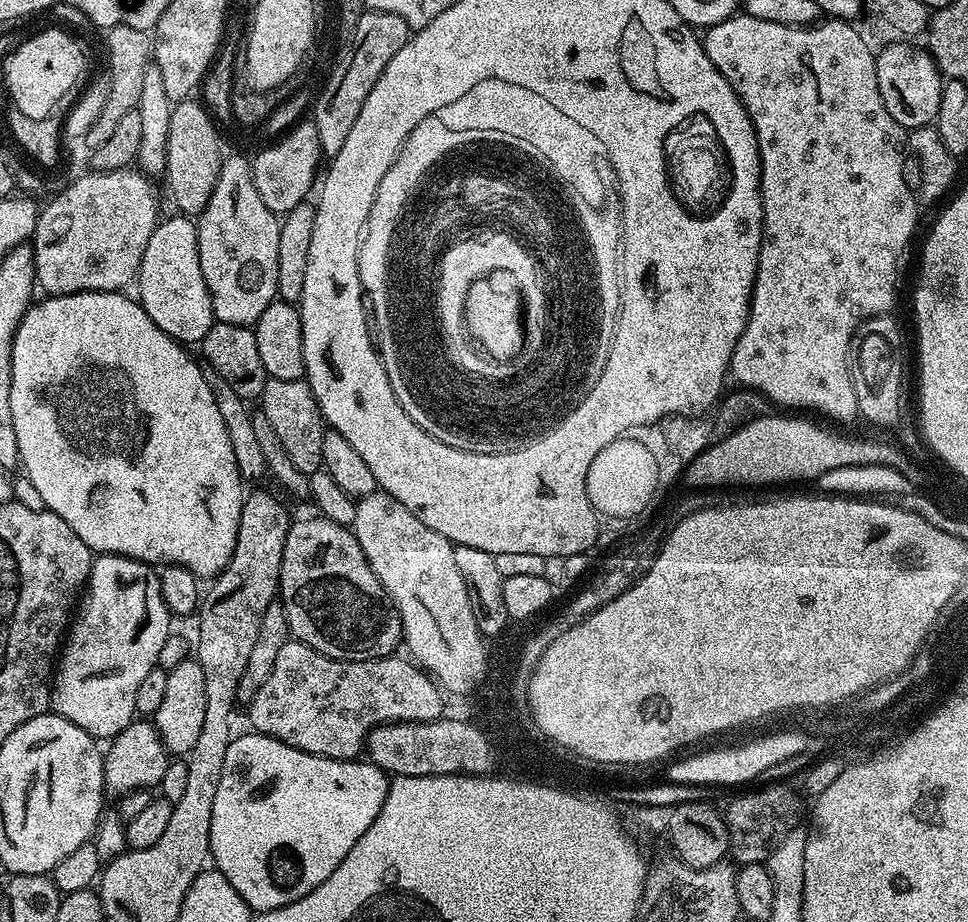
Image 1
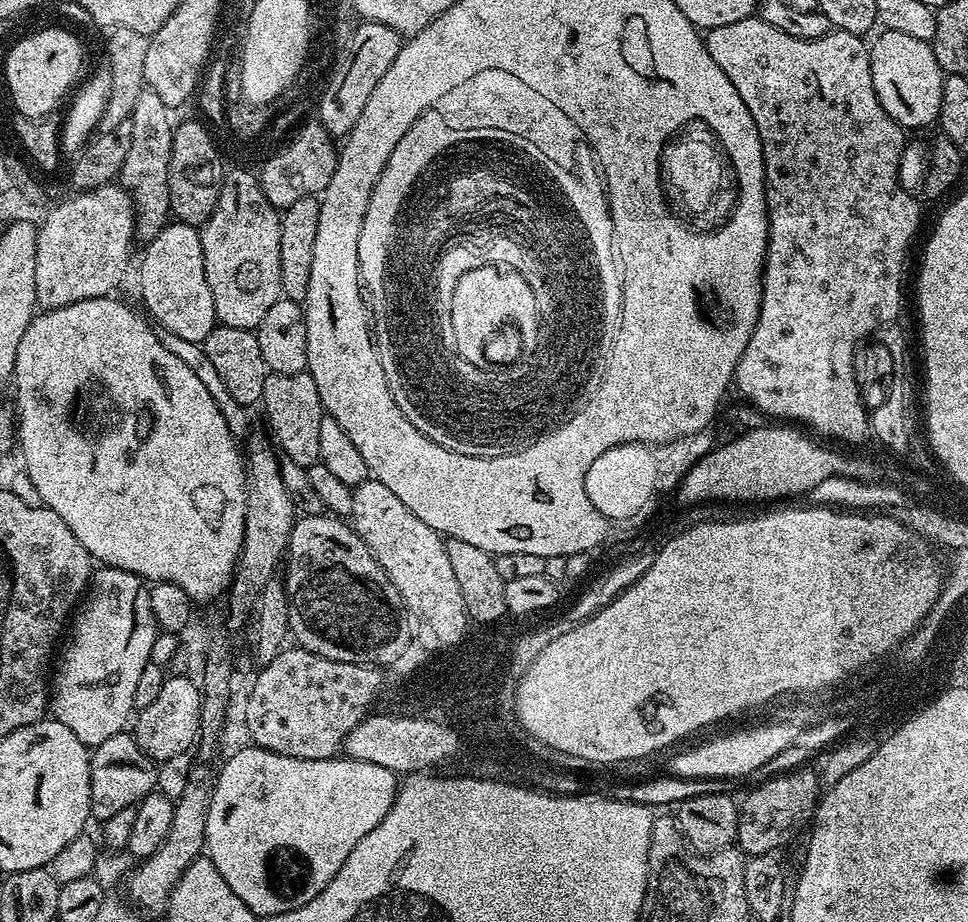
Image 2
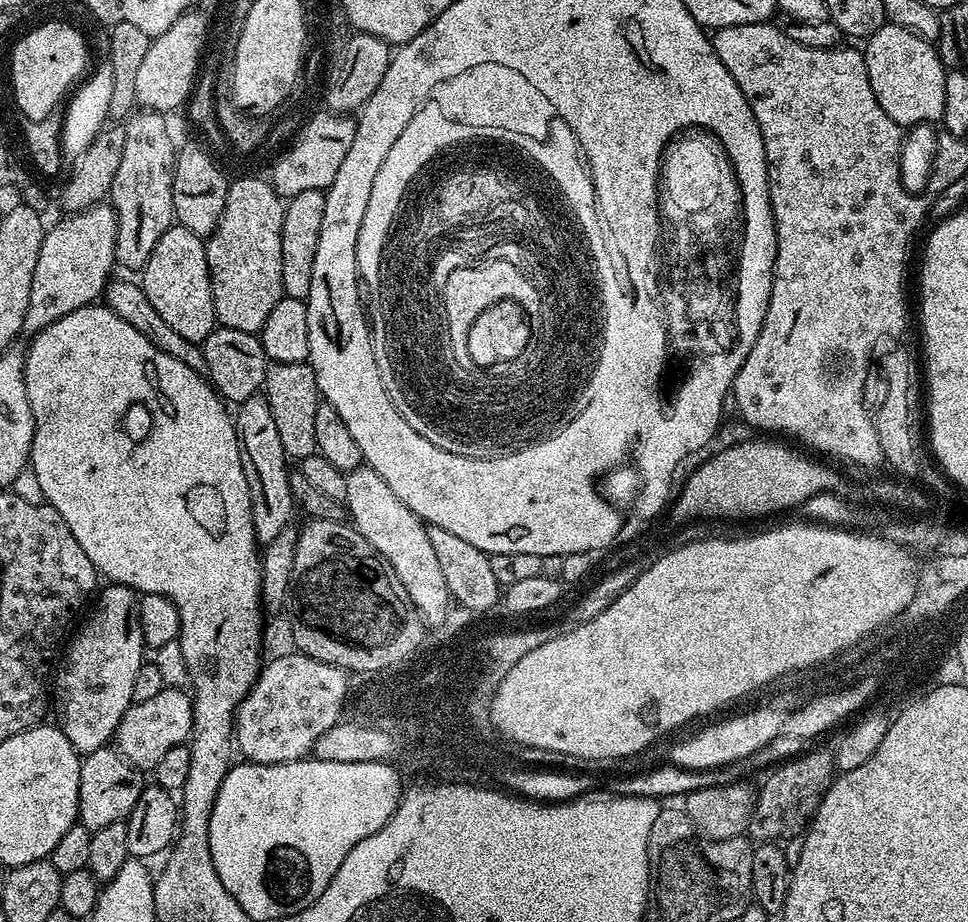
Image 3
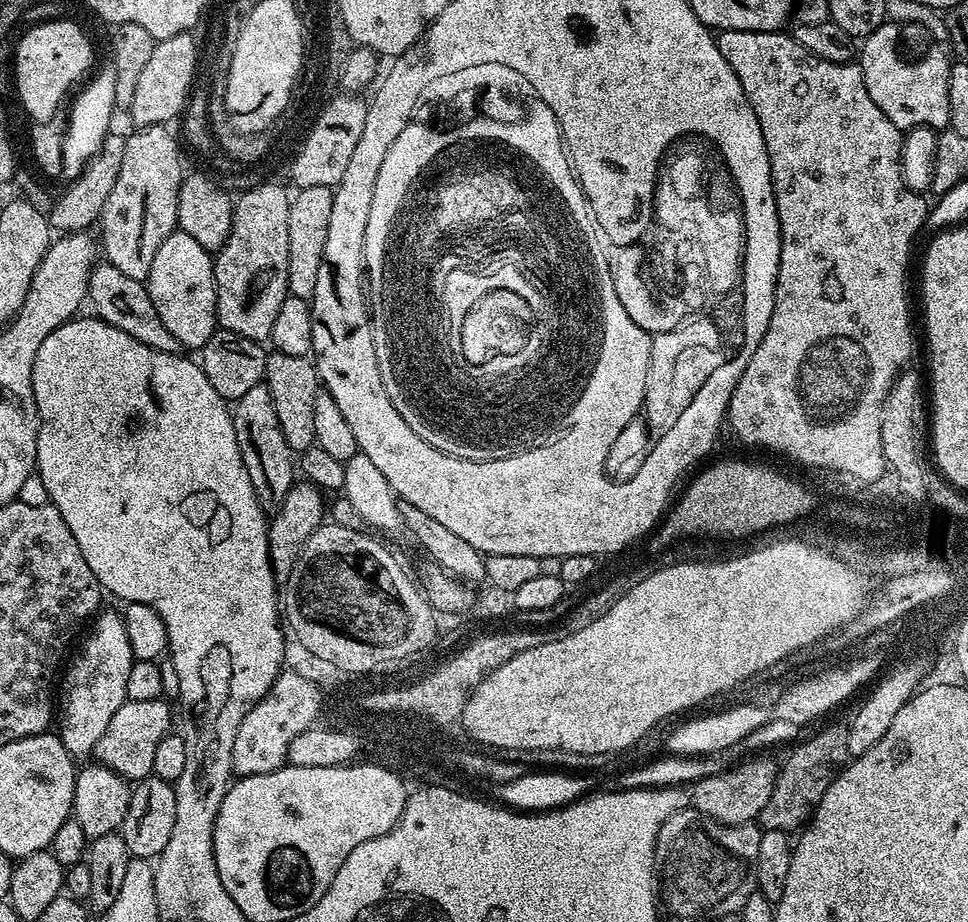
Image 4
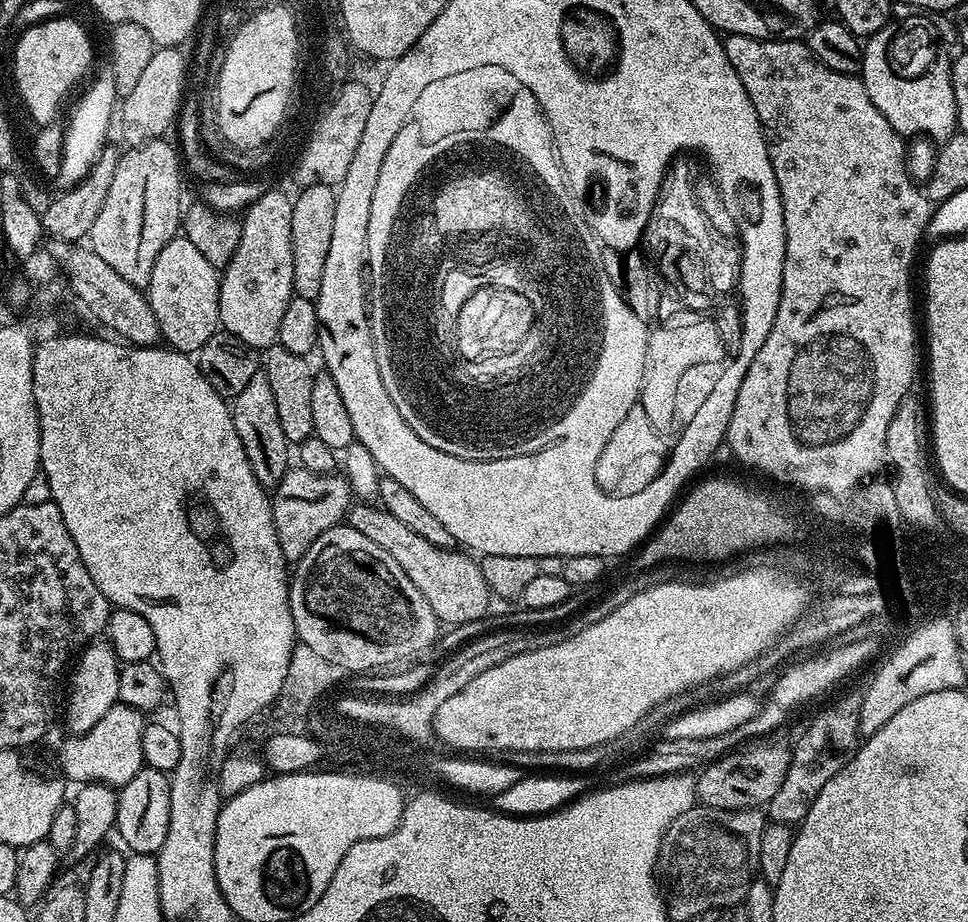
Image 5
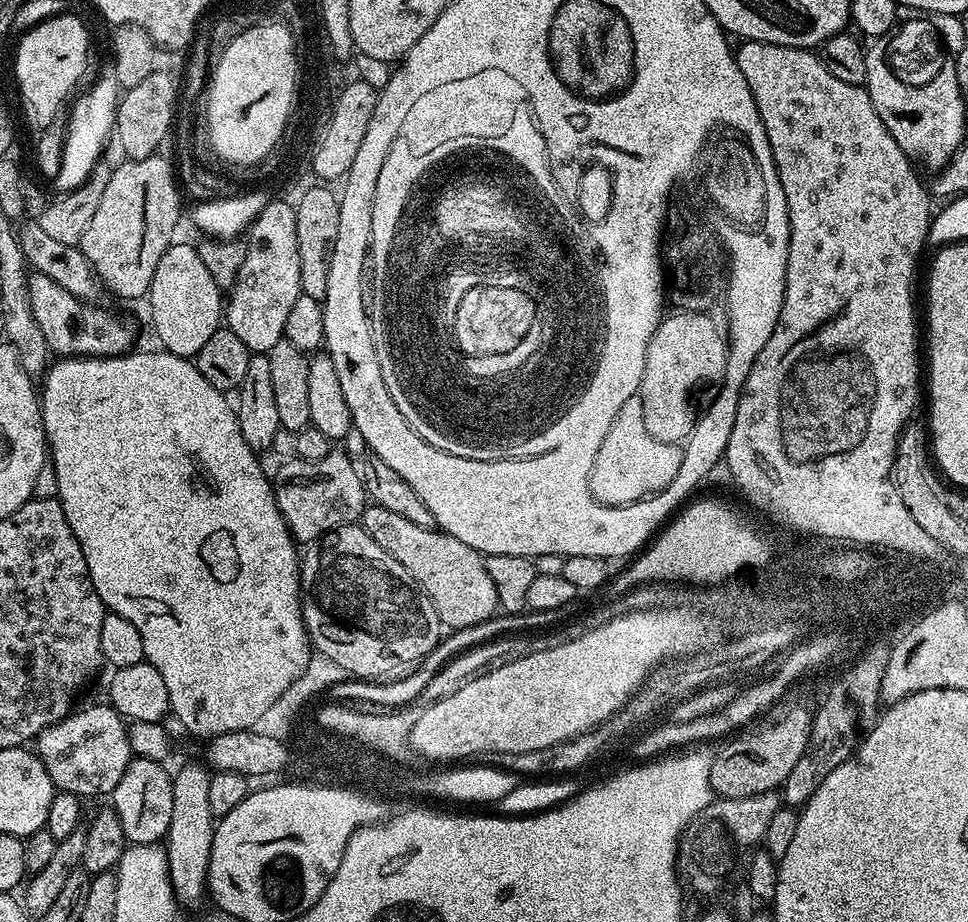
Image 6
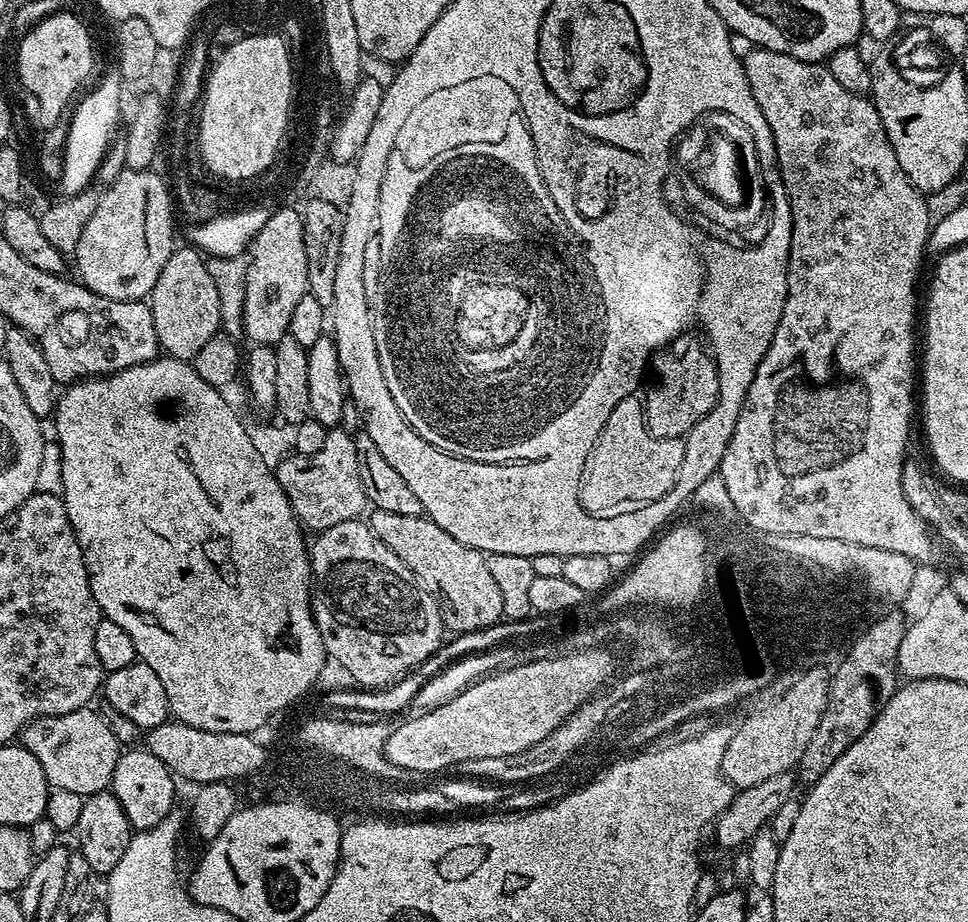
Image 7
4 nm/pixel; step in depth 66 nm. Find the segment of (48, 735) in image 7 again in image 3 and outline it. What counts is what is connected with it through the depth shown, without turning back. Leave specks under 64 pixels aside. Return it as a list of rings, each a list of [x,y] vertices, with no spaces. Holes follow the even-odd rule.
[[[165,686],[147,702],[132,704],[116,727],[115,747],[135,768],[154,770],[169,750],[185,743],[192,734],[192,696]]]

